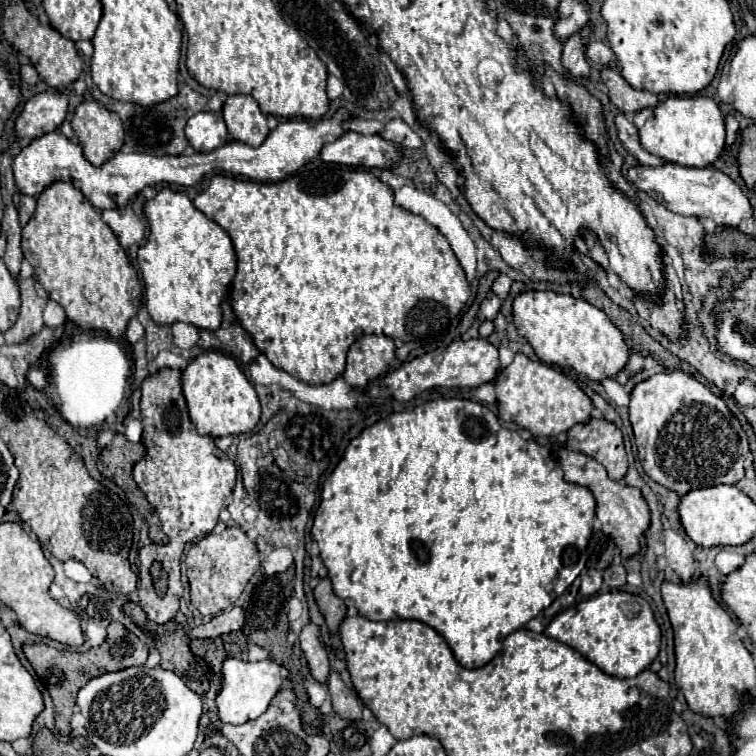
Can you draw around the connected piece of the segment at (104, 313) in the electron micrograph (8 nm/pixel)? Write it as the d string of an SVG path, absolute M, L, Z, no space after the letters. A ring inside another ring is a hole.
M65 181L51 183L37 197L37 209L23 227L21 247L25 259L35 269L37 281L49 295L43 311L45 325L59 327L65 319L71 319L83 329L103 329L113 339L119 339L129 319L135 317L143 305L143 287L125 249L99 215L101 211L93 207L77 187Z

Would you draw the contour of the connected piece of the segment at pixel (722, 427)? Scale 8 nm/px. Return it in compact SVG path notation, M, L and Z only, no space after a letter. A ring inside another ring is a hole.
M663 371L641 383L637 383L631 391L629 403L629 421L633 433L637 435L637 455L645 473L657 481L659 485L673 489L677 495L685 495L691 489L721 485L721 483L737 483L743 479L743 461L749 453L747 435L735 415L727 409L725 401L711 393L709 387L685 375L683 371Z

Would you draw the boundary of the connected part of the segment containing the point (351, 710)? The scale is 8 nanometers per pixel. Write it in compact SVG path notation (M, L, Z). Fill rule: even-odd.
M331 671L329 681L327 681L327 687L329 687L329 693L331 693L333 711L339 717L343 717L343 719L359 721L361 719L361 703L351 693L351 689L341 681L341 677L339 677L337 671Z

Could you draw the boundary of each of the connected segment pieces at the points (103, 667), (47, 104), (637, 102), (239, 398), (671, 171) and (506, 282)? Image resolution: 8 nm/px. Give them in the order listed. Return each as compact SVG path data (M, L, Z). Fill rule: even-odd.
M109 623L107 639L103 641L103 645L93 647L93 649L89 649L85 653L75 653L75 651L67 651L67 649L55 649L55 647L49 647L45 643L23 645L23 653L29 659L29 663L33 665L37 677L43 679L43 683L45 683L51 699L53 699L55 721L57 721L57 729L59 729L61 735L71 733L69 719L73 715L73 705L75 705L77 691L93 675L103 675L107 671L119 671L119 669L133 667L133 665L145 665L145 661L147 661L147 645L141 643L137 639L137 635L127 631L125 625L121 625L121 623Z
M37 93L23 105L13 129L19 139L37 139L63 123L67 107L69 101L63 93Z
M603 67L599 71L599 77L601 77L601 81L605 83L605 87L609 91L611 103L623 113L637 113L645 107L657 105L657 95L655 93L637 91L637 89L629 87L629 83L625 83L621 73L613 67Z
M205 351L197 355L181 371L181 385L183 385L183 395L187 401L191 423L201 435L223 437L223 435L249 433L261 417L261 405L253 385L243 375L235 359L223 353Z
M665 163L659 167L635 165L627 171L627 181L631 181L639 191L645 191L651 199L663 201L663 205L681 215L693 217L711 217L719 227L731 225L737 227L741 219L749 219L753 213L749 199L743 195L739 185L715 167L683 167L677 163Z
M501 273L501 275L493 281L493 291L495 291L501 299L505 299L505 297L507 297L509 287L511 287L511 279L509 279L505 273Z

